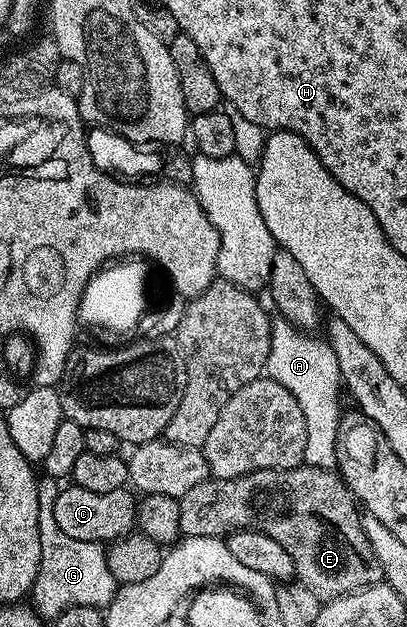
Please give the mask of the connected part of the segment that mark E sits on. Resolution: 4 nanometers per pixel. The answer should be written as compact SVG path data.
M304 464L290 470L256 470L238 478L214 478L195 484L191 492L179 499L179 524L186 538L228 536L237 530L258 530L271 540L279 540L295 564L296 581L302 582L320 600L338 598L374 585L379 578L373 546L361 527L362 513L358 503L341 481L340 473Z

